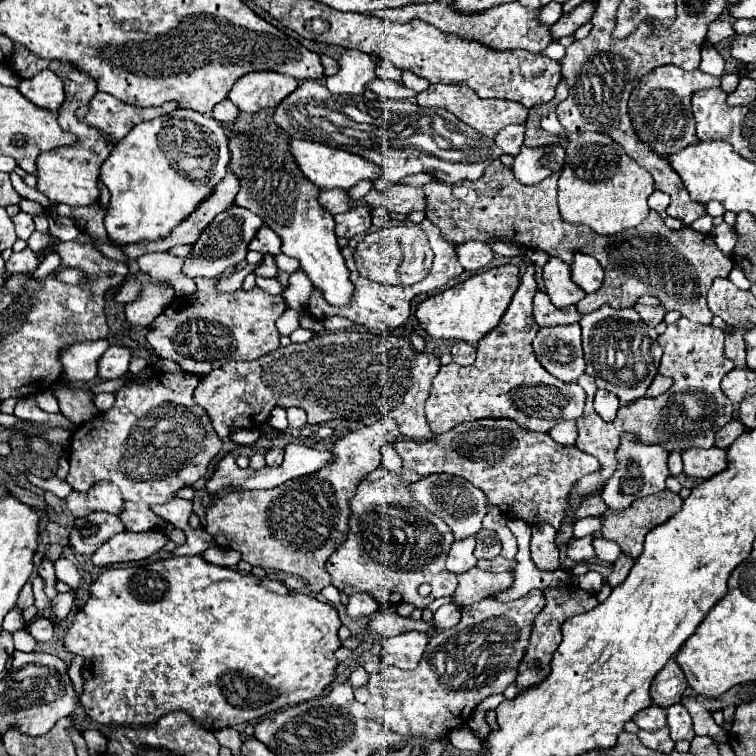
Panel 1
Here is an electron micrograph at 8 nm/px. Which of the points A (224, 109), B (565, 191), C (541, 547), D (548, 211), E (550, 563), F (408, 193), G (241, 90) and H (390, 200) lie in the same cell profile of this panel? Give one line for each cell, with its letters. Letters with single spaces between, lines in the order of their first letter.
A
B
C E
D
F H
G

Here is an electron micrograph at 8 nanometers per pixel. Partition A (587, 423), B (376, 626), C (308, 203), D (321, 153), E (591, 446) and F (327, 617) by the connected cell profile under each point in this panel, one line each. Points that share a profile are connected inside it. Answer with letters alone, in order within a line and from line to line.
A E
B
C
D
F

